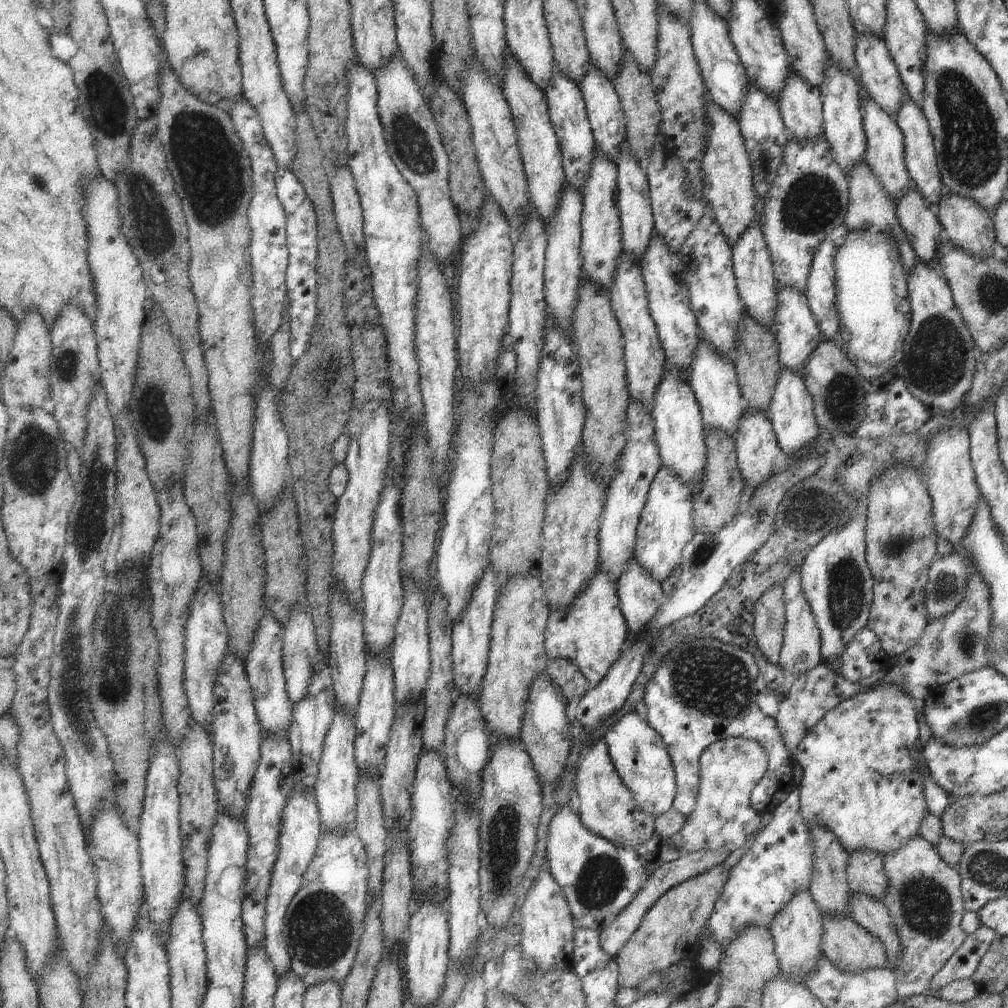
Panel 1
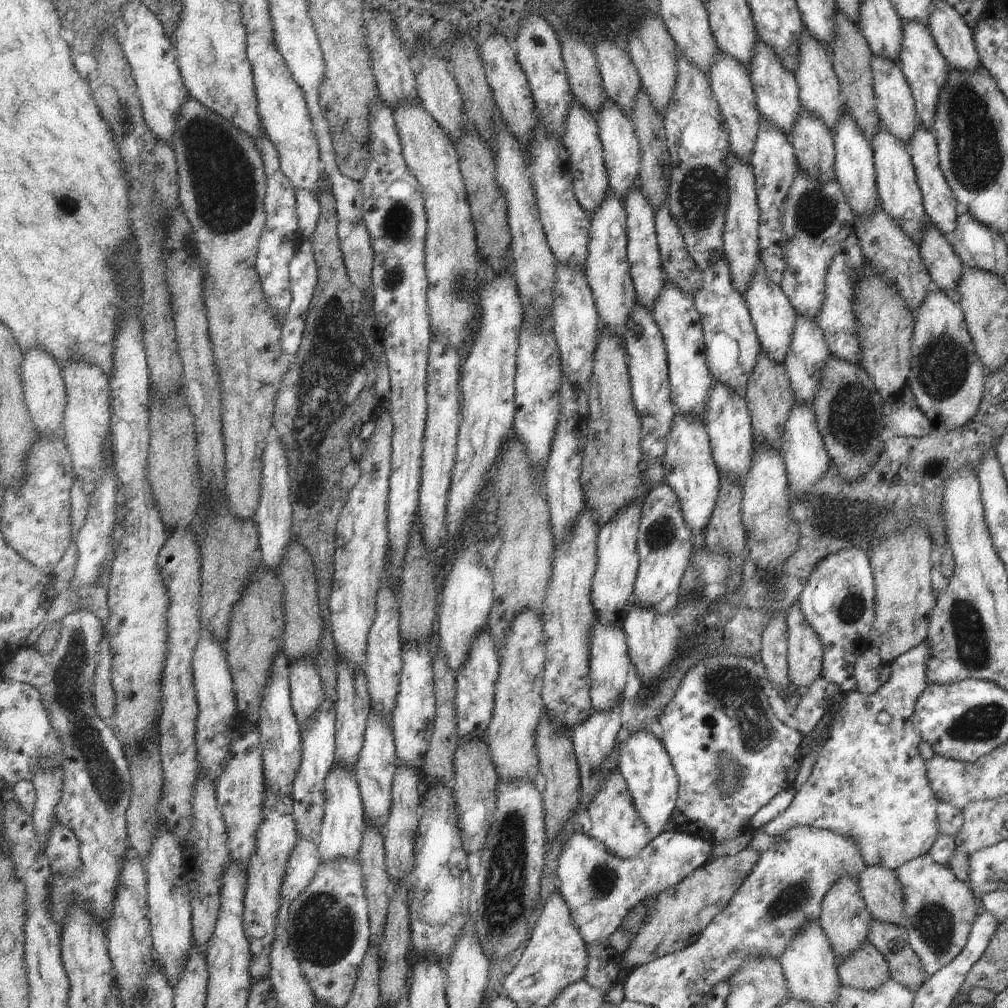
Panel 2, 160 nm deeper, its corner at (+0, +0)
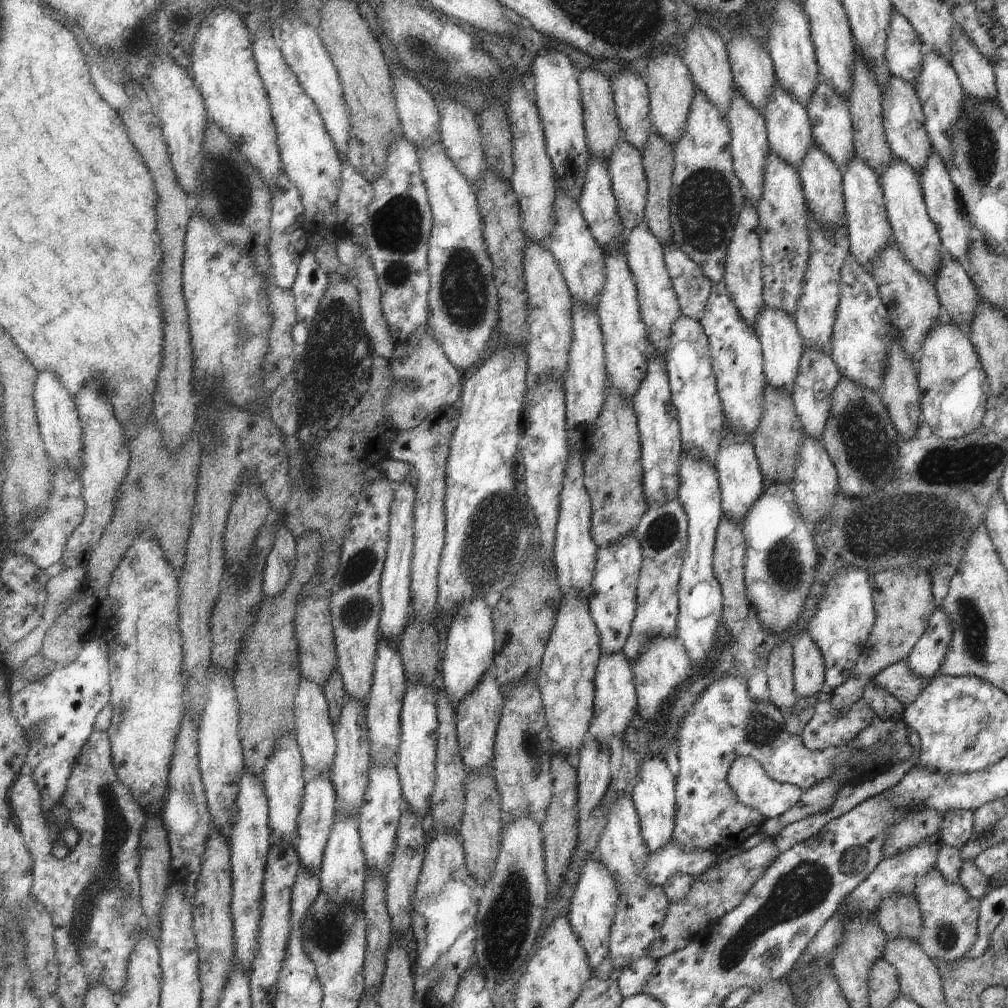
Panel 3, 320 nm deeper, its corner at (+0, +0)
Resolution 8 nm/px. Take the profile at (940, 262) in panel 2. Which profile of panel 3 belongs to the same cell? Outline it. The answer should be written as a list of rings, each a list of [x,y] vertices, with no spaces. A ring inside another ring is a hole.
[[[945,253],[944,255],[933,280],[938,303],[944,308],[943,314],[951,323],[963,327],[966,330],[969,328],[969,324],[976,311],[979,296],[974,291],[974,286],[966,274],[965,266],[947,257]]]

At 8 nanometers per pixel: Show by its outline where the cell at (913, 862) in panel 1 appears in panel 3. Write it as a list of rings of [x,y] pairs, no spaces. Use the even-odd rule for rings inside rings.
[[[935,868],[921,878],[912,894],[922,918],[921,932],[917,940],[921,950],[929,958],[935,957],[942,961],[954,961],[965,957],[976,939],[978,899],[970,897],[959,884],[946,881]]]

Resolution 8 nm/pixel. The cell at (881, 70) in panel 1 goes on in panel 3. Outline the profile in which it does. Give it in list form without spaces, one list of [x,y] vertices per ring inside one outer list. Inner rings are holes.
[[[891,75],[888,87],[882,93],[882,127],[885,138],[894,159],[904,161],[914,170],[916,176],[923,170],[929,155],[932,154],[925,127],[924,116],[914,88],[899,77]]]

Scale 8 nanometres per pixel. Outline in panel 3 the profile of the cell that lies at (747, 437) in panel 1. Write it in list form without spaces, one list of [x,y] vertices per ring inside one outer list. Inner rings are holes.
[[[771,483],[764,488],[741,520],[748,536],[744,562],[745,594],[761,628],[772,635],[791,628],[797,622],[816,575],[818,558],[815,543],[802,520],[793,491],[785,483]]]

